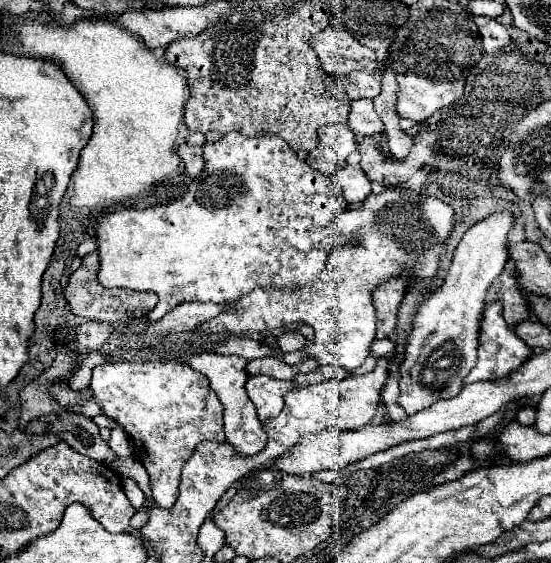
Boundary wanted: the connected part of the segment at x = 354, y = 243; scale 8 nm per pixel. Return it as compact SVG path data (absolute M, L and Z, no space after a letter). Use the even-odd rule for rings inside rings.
M387 187L383 193L369 195L365 199L365 205L361 209L361 219L357 219L357 223L353 223L353 231L339 235L339 239L335 241L335 245L331 247L331 251L327 255L325 269L321 271L321 275L317 275L313 285L301 287L297 291L277 291L273 287L251 291L249 295L235 301L235 305L229 311L213 317L209 323L199 325L199 329L207 331L207 333L223 333L225 331L229 335L247 335L247 333L271 331L279 325L287 325L293 321L307 323L315 329L313 345L307 345L297 353L283 353L281 355L283 363L299 365L305 359L315 359L319 365L337 365L343 369L357 369L363 365L365 357L369 355L369 347L373 343L373 333L375 333L375 307L371 303L373 289L379 283L383 283L385 279L389 279L393 275L401 275L401 273L403 275L409 273L413 277L419 277L421 281L433 279L437 275L437 265L447 251L445 241L453 229L453 223L455 221L453 221L451 207L441 203L439 199L435 199L435 197L411 197L409 199L409 195L405 195L405 189ZM403 255L407 259L415 257L413 263L405 263Z

